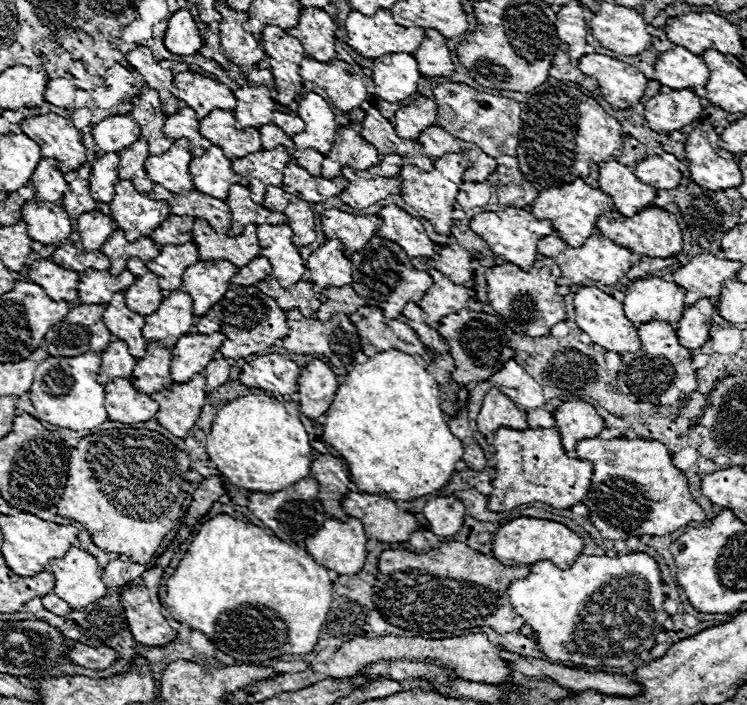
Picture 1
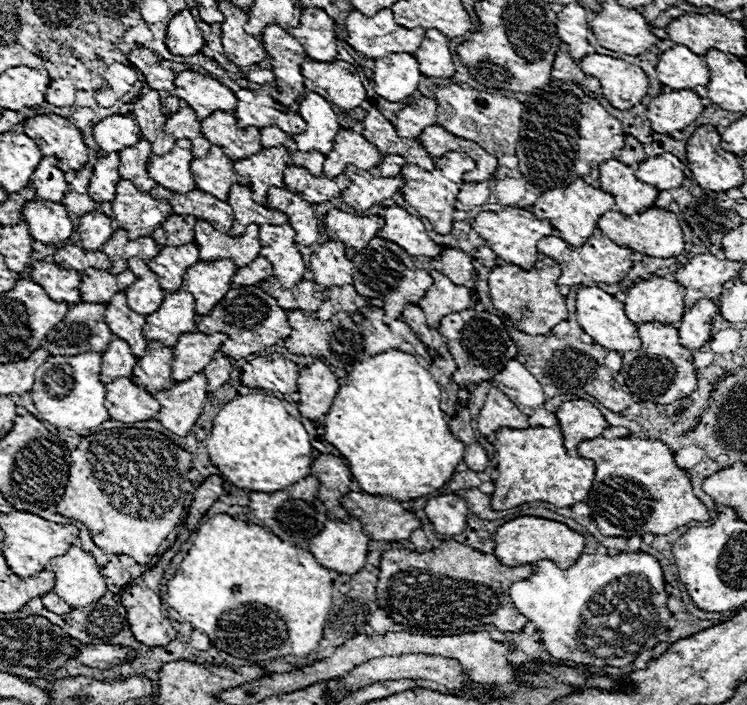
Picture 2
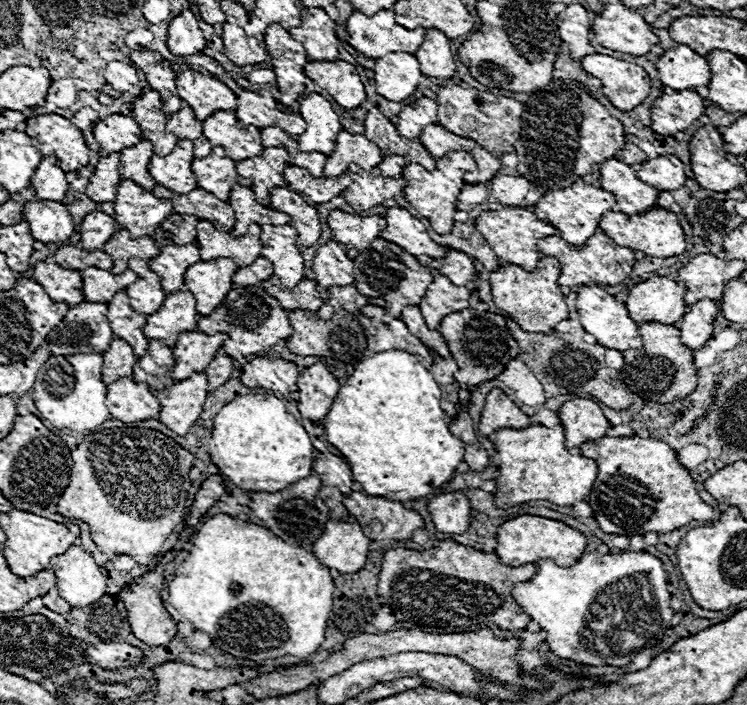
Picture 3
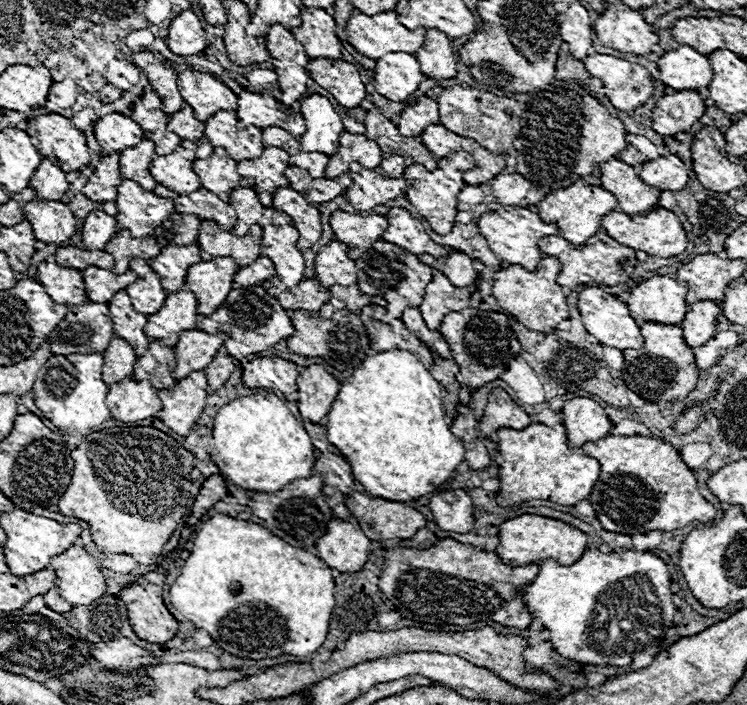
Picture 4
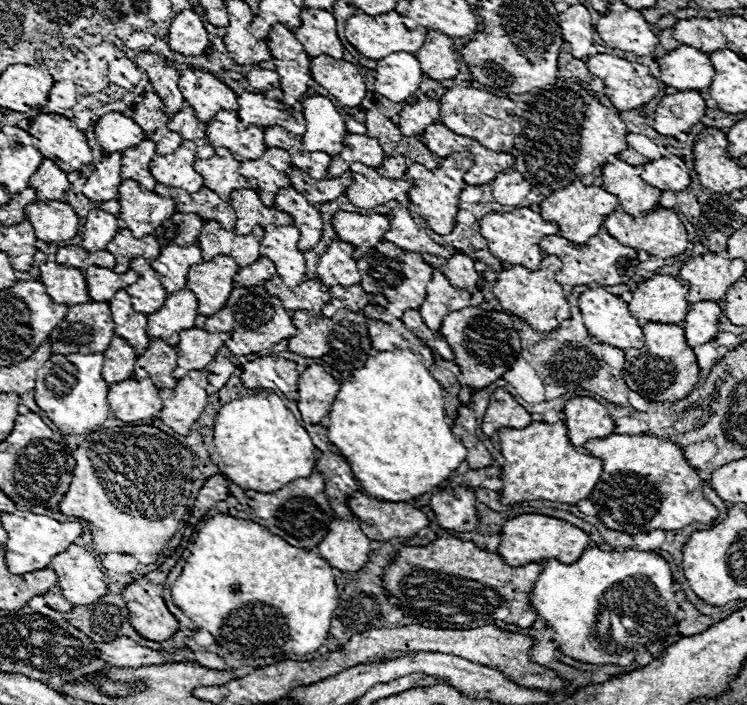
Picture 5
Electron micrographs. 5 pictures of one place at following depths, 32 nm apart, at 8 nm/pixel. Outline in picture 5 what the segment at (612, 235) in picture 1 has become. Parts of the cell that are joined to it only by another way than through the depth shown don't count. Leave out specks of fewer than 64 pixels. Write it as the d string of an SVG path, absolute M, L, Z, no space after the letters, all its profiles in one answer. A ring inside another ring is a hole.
M658 208L656 212L640 220L624 212L612 212L612 216L604 220L604 228L610 236L620 240L620 244L628 244L636 250L646 250L650 256L658 256L658 258L672 258L672 256L682 254L688 248L688 234L682 220L678 218L674 210L666 210L666 208Z

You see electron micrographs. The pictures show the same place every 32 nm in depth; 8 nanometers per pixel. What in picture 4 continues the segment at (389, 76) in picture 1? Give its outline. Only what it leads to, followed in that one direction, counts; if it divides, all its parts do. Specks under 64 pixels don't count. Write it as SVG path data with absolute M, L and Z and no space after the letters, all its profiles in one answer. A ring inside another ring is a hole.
M390 52L388 56L376 60L374 72L376 92L392 102L404 102L418 90L418 84L424 78L420 62L408 52Z

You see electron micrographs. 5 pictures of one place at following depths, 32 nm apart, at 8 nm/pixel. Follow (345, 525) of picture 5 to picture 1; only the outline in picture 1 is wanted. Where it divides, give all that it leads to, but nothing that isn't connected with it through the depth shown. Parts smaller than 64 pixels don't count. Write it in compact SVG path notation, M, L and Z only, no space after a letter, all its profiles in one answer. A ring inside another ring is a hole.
M350 518L350 522L326 520L324 528L306 540L306 550L312 558L338 574L356 574L366 562L366 534L362 522Z

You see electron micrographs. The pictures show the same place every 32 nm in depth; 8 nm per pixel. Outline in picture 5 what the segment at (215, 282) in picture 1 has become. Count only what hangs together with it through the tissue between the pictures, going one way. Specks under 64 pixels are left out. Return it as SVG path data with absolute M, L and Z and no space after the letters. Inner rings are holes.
M216 256L210 262L194 264L188 272L188 290L198 298L198 314L212 316L224 308L234 290L234 274L240 266L230 256Z

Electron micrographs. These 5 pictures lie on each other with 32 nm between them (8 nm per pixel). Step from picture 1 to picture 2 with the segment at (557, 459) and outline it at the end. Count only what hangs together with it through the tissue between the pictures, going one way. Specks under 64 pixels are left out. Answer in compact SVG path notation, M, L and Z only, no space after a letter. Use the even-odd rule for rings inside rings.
M558 426L554 428L500 428L494 434L494 448L498 460L498 478L494 480L496 488L492 492L492 508L494 510L508 510L520 506L524 502L550 502L554 506L574 506L582 502L594 482L596 464L582 456L570 456L564 448L564 436Z

